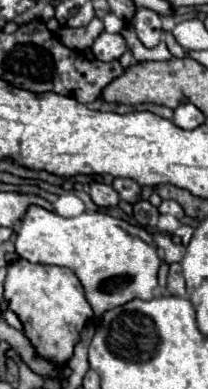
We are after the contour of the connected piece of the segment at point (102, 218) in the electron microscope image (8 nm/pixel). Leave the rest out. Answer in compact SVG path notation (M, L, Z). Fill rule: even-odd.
M30 205L16 233L16 253L30 263L68 267L84 287L84 295L100 317L104 311L124 305L136 297L152 299L158 285L160 259L152 235L138 225L116 219L108 213L82 213L78 217L60 217L38 205Z

